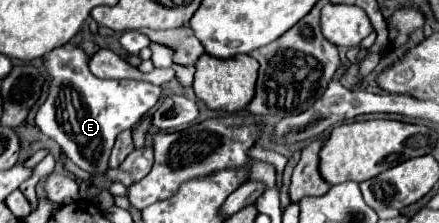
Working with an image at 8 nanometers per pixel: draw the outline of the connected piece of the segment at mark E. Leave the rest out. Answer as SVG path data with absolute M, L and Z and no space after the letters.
M64 44L56 50L52 50L46 56L46 68L48 74L52 78L50 82L50 94L48 100L40 106L38 114L36 114L36 126L50 138L54 138L62 152L82 170L86 170L92 178L90 184L98 190L108 190L112 180L106 176L108 172L108 158L110 158L110 150L114 146L116 136L122 130L130 130L134 128L142 116L154 108L162 96L162 88L148 84L148 82L138 82L138 80L100 80L96 78L90 70L88 70L88 56L74 44Z

